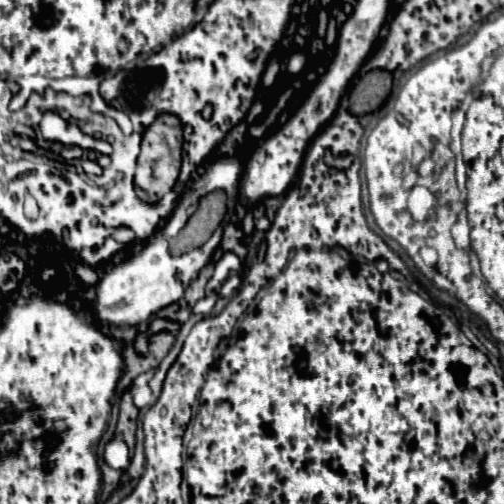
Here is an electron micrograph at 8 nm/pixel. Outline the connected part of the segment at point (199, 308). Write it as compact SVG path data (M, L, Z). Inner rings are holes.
M209 284L205 287L205 299L199 300L193 307L192 313L203 318L208 314L212 307L216 304L217 299L215 299L217 292L215 288L209 288Z

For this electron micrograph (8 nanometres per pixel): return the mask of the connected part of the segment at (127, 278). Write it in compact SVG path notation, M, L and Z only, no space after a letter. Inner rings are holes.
M171 214L167 224L153 236L153 240L141 250L141 254L115 266L109 274L105 274L105 278L101 278L101 282L97 284L97 298L95 298L95 306L93 306L97 320L119 326L119 328L139 326L141 322L155 316L161 308L177 302L183 296L189 282L211 260L215 248L219 246L219 240L221 240L221 230L217 230L201 248L189 250L183 254L173 254L171 240L183 230L189 216L191 214L187 214L187 216Z

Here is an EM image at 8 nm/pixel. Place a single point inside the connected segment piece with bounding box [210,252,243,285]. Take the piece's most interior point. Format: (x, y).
(229, 262)

